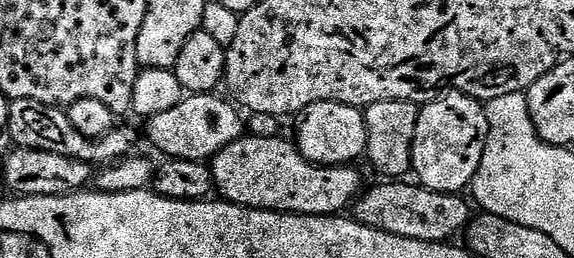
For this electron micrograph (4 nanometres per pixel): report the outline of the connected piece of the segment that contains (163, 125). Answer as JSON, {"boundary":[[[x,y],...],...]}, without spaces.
{"boundary":[[[213,93],[190,94],[168,112],[159,113],[146,120],[147,137],[166,158],[199,162],[210,160],[221,148],[242,138],[244,134],[243,123],[238,115],[240,112],[229,101],[228,103],[217,98]]]}

